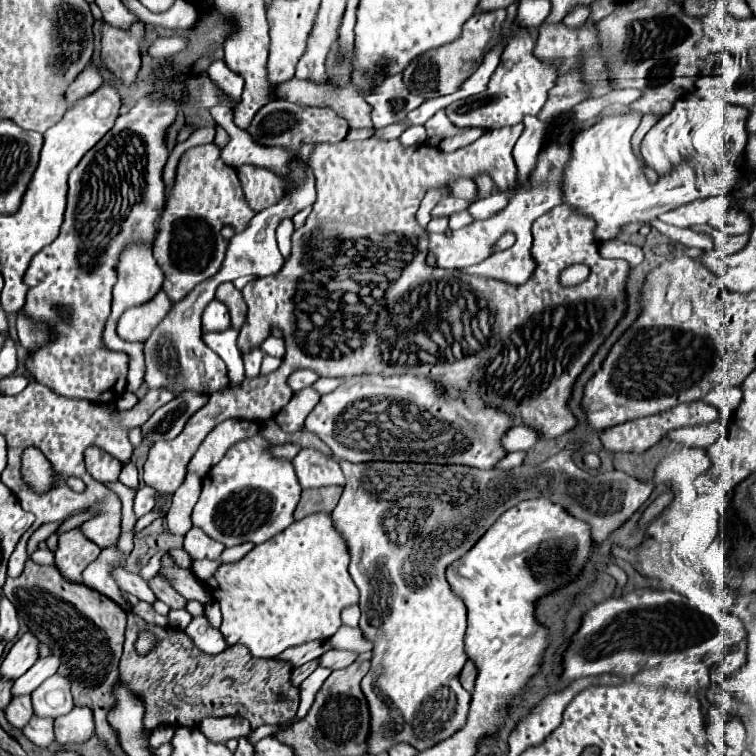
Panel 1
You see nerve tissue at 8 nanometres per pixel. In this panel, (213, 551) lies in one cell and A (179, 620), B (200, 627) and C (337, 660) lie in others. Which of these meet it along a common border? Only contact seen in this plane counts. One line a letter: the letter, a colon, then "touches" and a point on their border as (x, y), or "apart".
A: apart
B: apart
C: apart

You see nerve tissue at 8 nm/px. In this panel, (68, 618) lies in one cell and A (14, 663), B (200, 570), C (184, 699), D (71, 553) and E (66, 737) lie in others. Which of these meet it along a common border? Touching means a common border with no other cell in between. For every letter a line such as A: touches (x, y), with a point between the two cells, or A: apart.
A: touches (35, 636)
B: apart
C: touches (123, 646)
D: touches (64, 576)
E: touches (92, 715)

